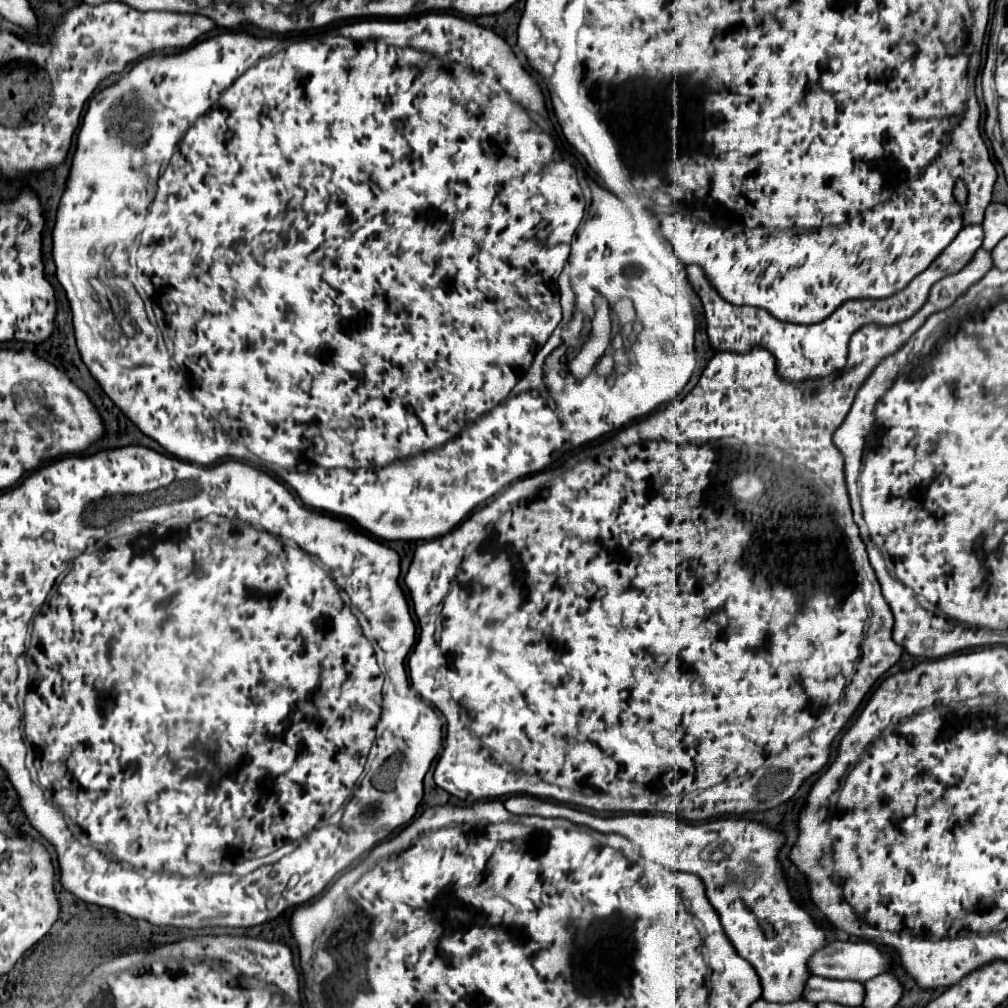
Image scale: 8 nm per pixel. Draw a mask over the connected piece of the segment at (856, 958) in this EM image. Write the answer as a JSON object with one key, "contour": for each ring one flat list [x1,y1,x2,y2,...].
{"contour":[[831,941,809,959,809,973,829,979,867,981,889,967,889,957,869,941]]}

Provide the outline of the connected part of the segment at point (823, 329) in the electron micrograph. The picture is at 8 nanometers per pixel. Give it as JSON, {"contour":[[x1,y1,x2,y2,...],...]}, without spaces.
{"contour":[[967,225,957,235,957,241,953,241,953,245,949,245,949,249,945,249,945,253,941,253,941,257,937,257,937,261,933,261,933,265,929,265,929,269,925,269,925,273,919,273,917,281,911,281,905,289,901,289,901,293,895,293,893,297,885,297,885,301,847,301,845,305,841,305,841,309,837,309,825,321,821,321,817,325,789,325,789,323,777,321,773,315,765,313,765,309,729,305,725,299,721,299,717,295,717,291,709,285,705,273,697,265,687,267,687,277,703,303,707,335,709,335,713,349,745,353,753,345,765,345,775,355,777,371,783,379,805,381,805,379,817,379,817,377,825,377,833,371,839,371,847,359,849,337,859,327,863,327,867,323,895,325,895,323,909,319,927,301,931,285,937,283,939,279,943,279,945,275,951,275,951,273,957,273,959,269,963,269,971,261,973,253,981,247,981,241,983,241,981,225]]}

